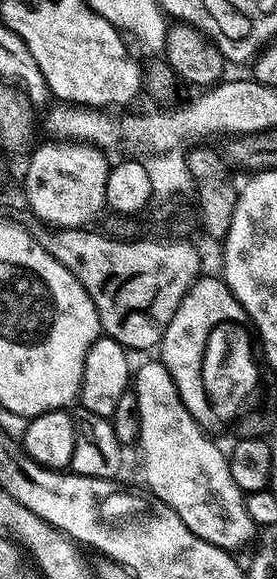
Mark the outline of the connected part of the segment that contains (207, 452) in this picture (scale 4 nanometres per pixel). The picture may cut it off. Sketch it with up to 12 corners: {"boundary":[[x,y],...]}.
{"boundary":[[159,361],[136,368],[141,471],[195,537],[255,528],[226,452]]}

